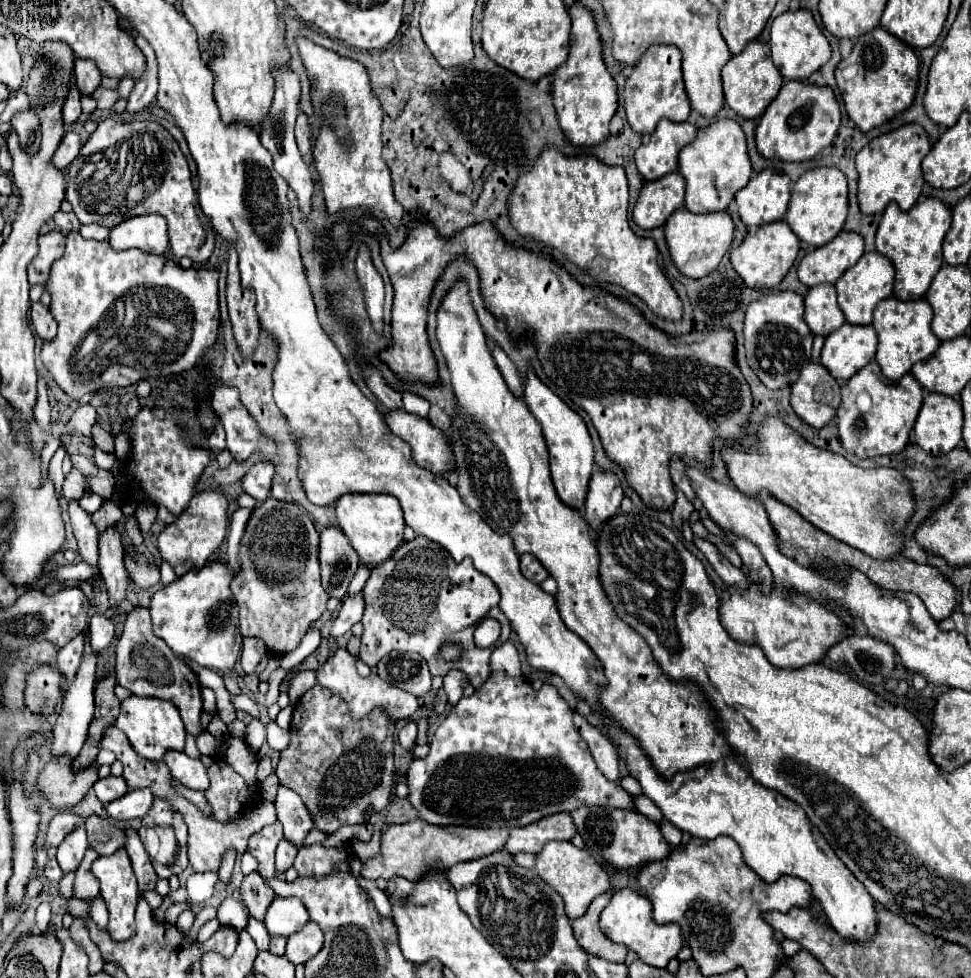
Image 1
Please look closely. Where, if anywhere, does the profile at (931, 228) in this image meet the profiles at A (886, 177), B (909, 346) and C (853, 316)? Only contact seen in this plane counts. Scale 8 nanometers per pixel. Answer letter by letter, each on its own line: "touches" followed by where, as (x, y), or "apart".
A: touches (900, 207)
B: touches (906, 300)
C: touches (892, 266)

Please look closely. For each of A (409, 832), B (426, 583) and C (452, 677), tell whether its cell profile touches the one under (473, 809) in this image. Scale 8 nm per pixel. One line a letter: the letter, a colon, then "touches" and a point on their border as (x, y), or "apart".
A: touches (461, 824)
B: touches (484, 681)
C: touches (456, 703)

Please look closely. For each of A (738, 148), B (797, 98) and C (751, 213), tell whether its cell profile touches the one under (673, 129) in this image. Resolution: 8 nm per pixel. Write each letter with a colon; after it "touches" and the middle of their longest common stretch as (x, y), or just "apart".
A: touches (682, 149)
B: apart
C: apart

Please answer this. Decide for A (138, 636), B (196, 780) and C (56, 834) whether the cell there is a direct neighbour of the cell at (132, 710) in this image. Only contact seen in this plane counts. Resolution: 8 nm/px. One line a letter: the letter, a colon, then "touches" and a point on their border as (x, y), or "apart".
A: touches (172, 704)
B: touches (172, 750)
C: apart

